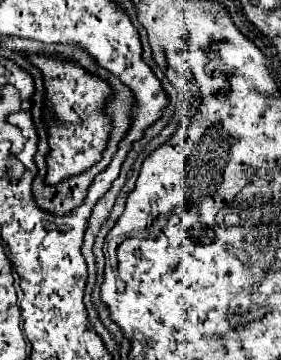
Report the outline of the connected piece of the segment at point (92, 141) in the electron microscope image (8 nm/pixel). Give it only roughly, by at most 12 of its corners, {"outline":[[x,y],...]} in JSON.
{"outline":[[73,63],[43,71],[51,153],[47,183],[101,159],[111,89]]}

